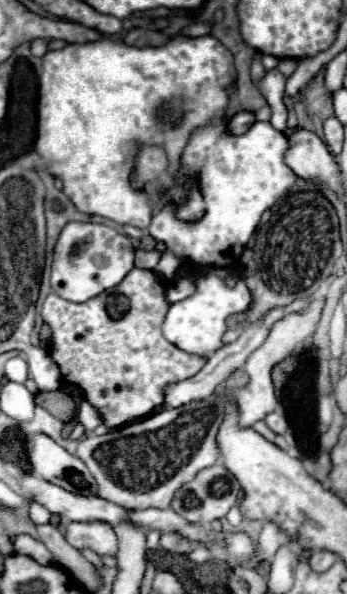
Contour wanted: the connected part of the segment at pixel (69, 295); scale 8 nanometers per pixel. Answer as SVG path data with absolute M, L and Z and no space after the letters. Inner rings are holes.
M68 222L54 248L52 290L64 300L86 302L124 280L134 268L134 252L136 248L128 236L122 236L104 224Z

